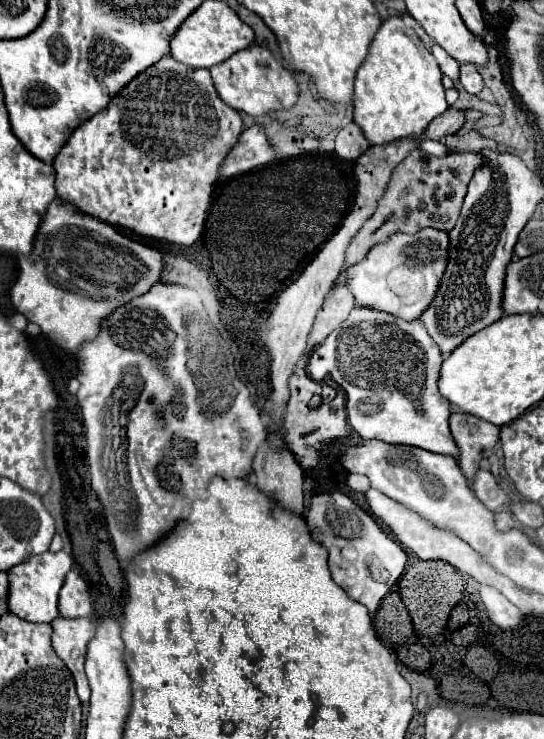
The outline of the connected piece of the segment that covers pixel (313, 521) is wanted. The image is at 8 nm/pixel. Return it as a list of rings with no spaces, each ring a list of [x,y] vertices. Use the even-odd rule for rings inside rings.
[[[344,493],[314,495],[304,519],[312,539],[328,551],[328,567],[332,579],[348,593],[348,597],[366,605],[370,615],[374,615],[382,597],[392,589],[404,571],[408,559],[404,549]]]

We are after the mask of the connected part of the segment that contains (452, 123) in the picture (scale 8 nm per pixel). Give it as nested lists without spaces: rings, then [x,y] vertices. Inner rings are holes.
[[[448,109],[446,113],[438,115],[422,133],[422,137],[426,139],[442,139],[446,135],[456,133],[464,123],[464,111],[456,111],[456,109]]]

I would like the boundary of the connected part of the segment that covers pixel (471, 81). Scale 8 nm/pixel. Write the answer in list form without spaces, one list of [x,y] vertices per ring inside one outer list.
[[[472,63],[460,65],[460,83],[462,83],[462,87],[464,87],[468,93],[472,93],[472,95],[478,95],[478,93],[484,89],[484,79],[482,79],[482,75],[478,73],[476,65],[472,65]]]

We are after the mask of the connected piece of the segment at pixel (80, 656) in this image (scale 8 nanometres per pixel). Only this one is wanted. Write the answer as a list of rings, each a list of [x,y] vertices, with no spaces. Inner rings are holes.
[[[58,617],[58,621],[52,621],[52,645],[56,655],[66,663],[66,667],[72,671],[76,681],[76,691],[82,701],[82,705],[88,705],[90,687],[84,673],[84,661],[86,661],[86,649],[90,639],[96,633],[94,619],[64,619]]]

